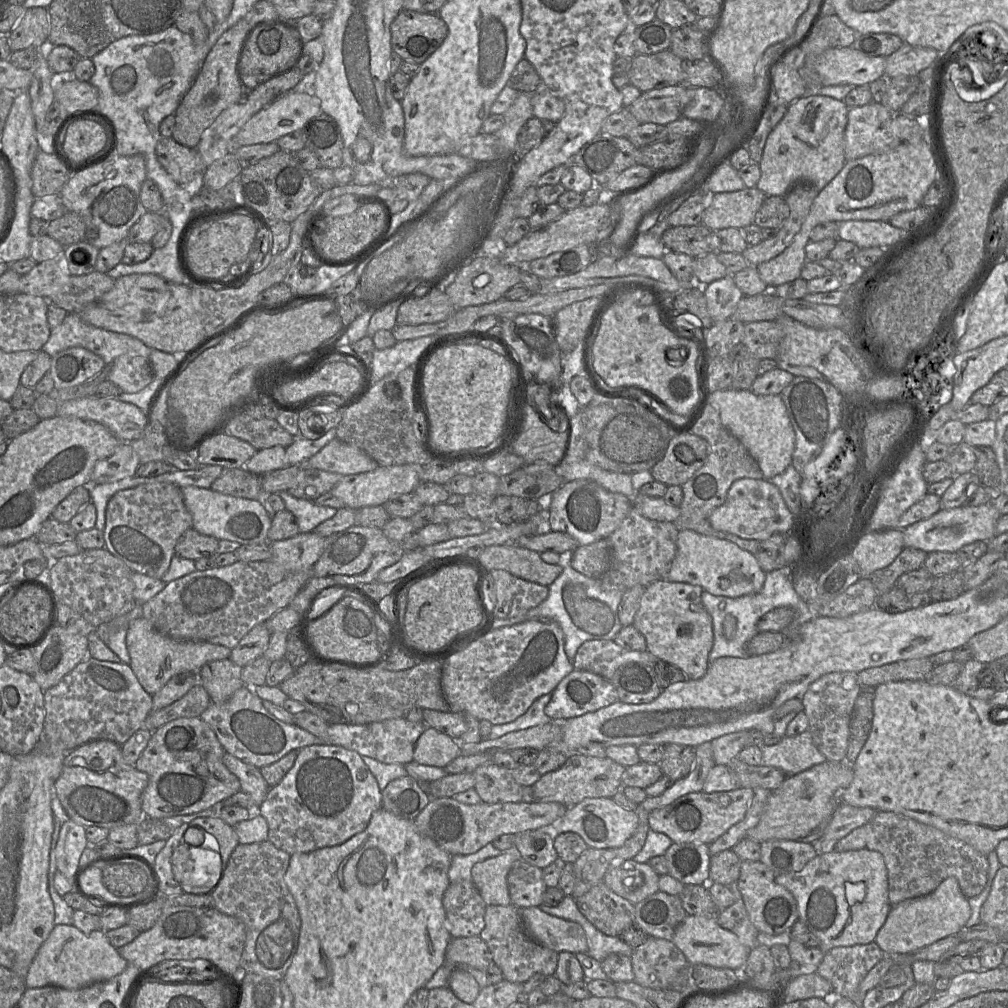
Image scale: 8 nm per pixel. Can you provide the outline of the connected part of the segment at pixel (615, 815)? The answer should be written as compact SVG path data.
M586 798L576 805L568 807L564 816L556 819L549 830L558 835L564 832L574 832L580 835L588 847L596 849L615 848L622 846L635 832L639 825L636 811L630 811L613 798Z

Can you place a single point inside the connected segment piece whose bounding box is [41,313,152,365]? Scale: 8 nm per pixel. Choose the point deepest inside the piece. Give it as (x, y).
(73, 332)

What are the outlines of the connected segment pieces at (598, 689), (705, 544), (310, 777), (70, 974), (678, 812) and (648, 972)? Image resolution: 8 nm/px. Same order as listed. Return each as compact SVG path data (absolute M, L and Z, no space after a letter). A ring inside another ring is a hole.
M574 669L552 692L545 714L551 719L570 719L619 701L615 686L601 676Z
M680 530L676 555L665 579L698 585L715 596L740 597L758 593L765 582L766 572L754 554L725 539L705 536L692 530Z
M312 744L303 747L299 750L298 756L295 760L293 767L286 773L281 782L276 786L269 789L268 794L257 809L256 812L261 814L267 821L268 824L268 839L272 844L274 844L278 849L287 852L292 855L295 853L306 853L311 852L324 847L331 847L340 845L356 834L364 831L368 826L371 817L374 812L382 808L382 792L379 788L378 782L368 766L362 759L362 756L353 750L347 749L345 747L333 744Z
M55 925L34 957L27 976L26 988L55 986L77 990L106 981L122 973L128 962L113 947L102 930L84 933L73 925Z
M752 788L686 794L671 804L653 810L648 817L650 830L667 835L674 843L699 842L709 845L730 827L744 819L754 796Z
M648 937L630 956L634 981L651 989L670 989L672 981L689 963L673 941Z

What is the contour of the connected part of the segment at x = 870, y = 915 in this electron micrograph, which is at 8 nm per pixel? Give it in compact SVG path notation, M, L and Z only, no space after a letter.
M859 849L844 852L838 852L833 850L830 852L821 853L811 859L799 872L777 875L776 882L792 893L798 905L799 920L804 923L809 928L809 930L818 938L819 948L824 953L826 953L832 948L839 946L853 946L873 942L879 929L886 921L886 918L891 908L891 904L888 897L888 874L884 862L884 857L880 852L874 850Z

